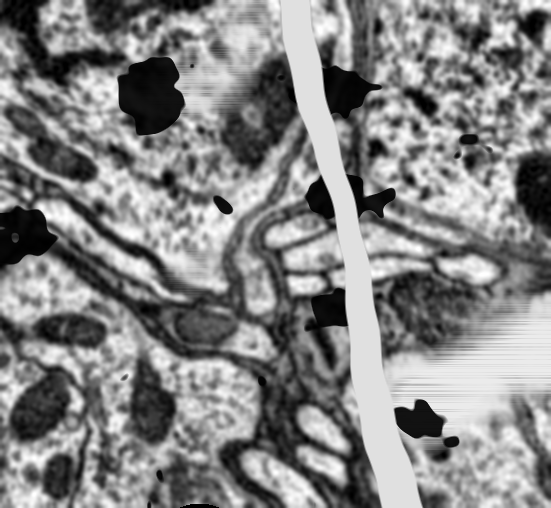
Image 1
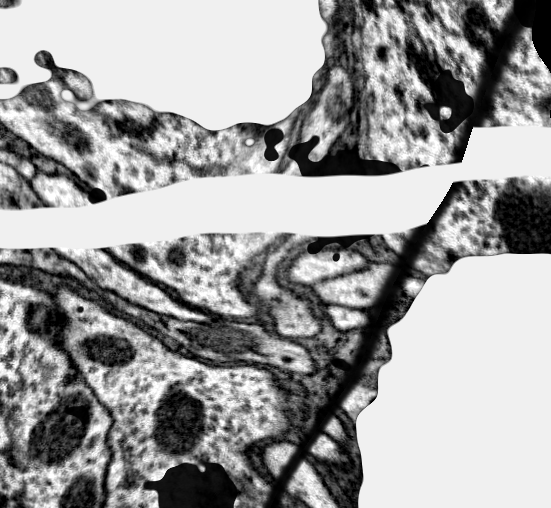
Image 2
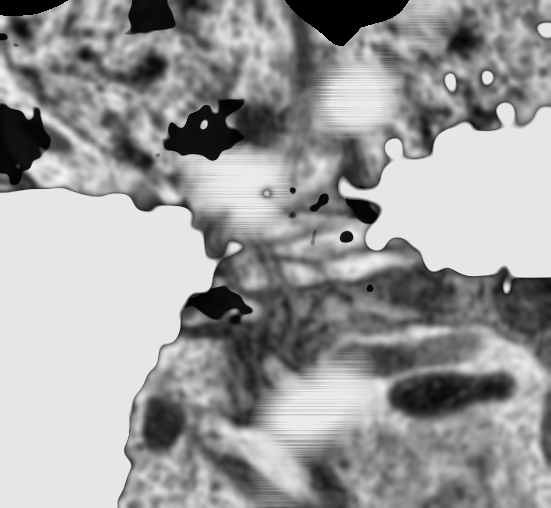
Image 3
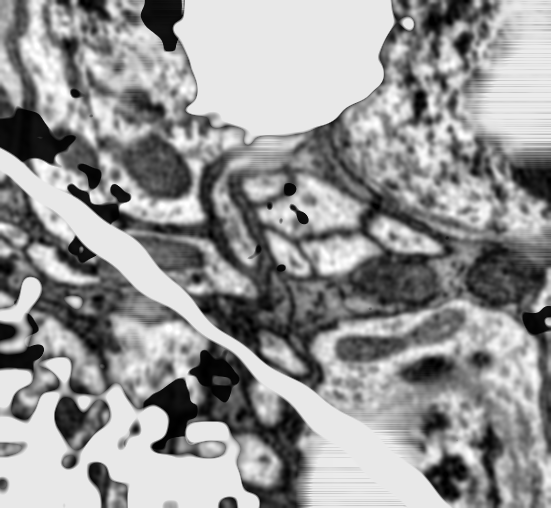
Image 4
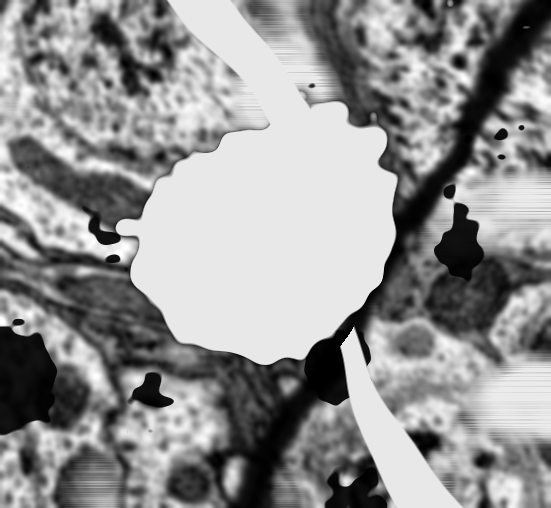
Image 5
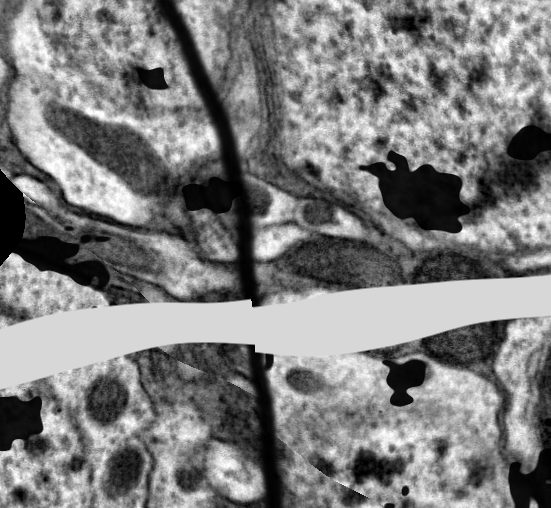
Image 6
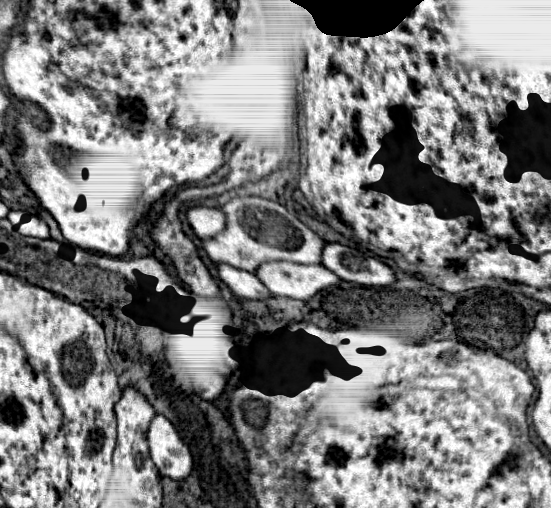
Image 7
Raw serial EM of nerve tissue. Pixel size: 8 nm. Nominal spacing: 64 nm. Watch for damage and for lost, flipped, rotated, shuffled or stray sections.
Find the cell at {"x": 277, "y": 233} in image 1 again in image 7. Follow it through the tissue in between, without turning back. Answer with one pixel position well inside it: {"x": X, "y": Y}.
{"x": 204, "y": 222}

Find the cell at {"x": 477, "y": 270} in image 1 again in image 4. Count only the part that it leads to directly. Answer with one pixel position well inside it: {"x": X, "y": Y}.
{"x": 397, "y": 236}

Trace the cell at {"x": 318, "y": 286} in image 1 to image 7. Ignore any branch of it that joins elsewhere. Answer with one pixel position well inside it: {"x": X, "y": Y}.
{"x": 243, "y": 284}

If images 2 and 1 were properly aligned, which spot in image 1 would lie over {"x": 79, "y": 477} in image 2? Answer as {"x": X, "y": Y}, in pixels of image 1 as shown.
{"x": 63, "y": 448}

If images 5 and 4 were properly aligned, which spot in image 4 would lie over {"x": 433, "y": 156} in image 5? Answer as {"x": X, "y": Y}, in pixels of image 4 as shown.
{"x": 369, "y": 118}

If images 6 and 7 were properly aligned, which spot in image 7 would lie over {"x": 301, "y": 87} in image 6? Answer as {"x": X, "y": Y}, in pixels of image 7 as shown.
{"x": 328, "y": 124}

